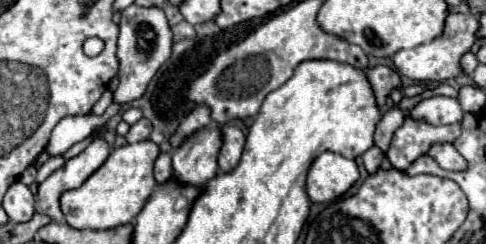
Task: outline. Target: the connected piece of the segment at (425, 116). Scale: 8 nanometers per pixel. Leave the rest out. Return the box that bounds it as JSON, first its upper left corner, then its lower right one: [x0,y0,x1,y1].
[407,95,463,125]

